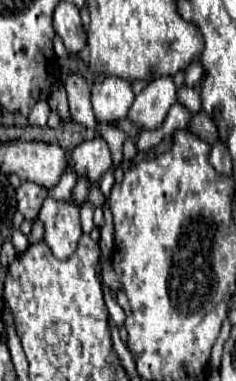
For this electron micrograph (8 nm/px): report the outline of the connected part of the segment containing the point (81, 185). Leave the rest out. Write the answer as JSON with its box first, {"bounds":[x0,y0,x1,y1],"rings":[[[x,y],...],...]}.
{"bounds":[72,178,88,206],"rings":[[[80,178],[72,188],[72,200],[76,206],[82,206],[88,200],[88,180]]]}

